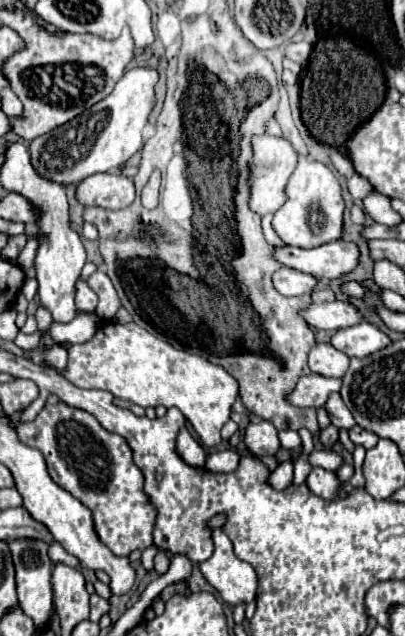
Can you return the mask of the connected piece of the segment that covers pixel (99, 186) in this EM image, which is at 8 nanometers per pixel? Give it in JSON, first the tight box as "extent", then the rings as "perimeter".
{"extent":[76,173,134,209],"perimeter":[[[96,173],[86,177],[78,187],[76,187],[76,199],[84,207],[102,207],[102,209],[124,209],[134,201],[134,185],[132,179],[114,175],[114,173]]]}

